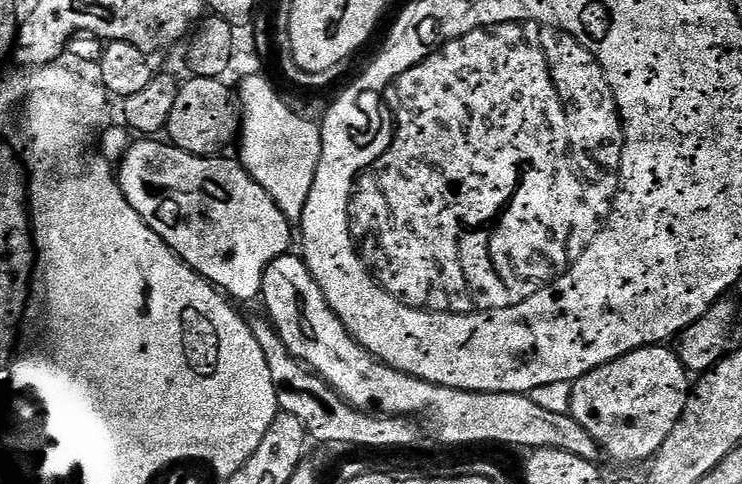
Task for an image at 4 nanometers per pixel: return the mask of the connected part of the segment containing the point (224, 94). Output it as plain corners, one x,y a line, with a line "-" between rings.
192,76
176,89
166,136
176,147
195,156
215,156
228,139
238,132
238,108
223,79

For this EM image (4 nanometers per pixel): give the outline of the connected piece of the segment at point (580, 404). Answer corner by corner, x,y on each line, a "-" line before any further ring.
645,346
626,354
617,360
611,360
593,372
588,372
582,379
572,384
571,416
595,438
600,451
605,457
617,460
620,464
640,464
651,461
657,450
670,438
670,430
678,426
682,410
690,395
690,373
680,362
680,357
668,346

